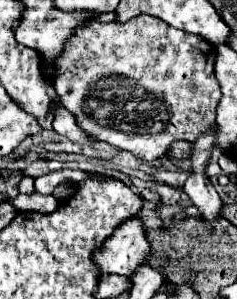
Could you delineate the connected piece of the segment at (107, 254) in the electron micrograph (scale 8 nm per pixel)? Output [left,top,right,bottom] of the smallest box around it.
[93,218,149,276]

